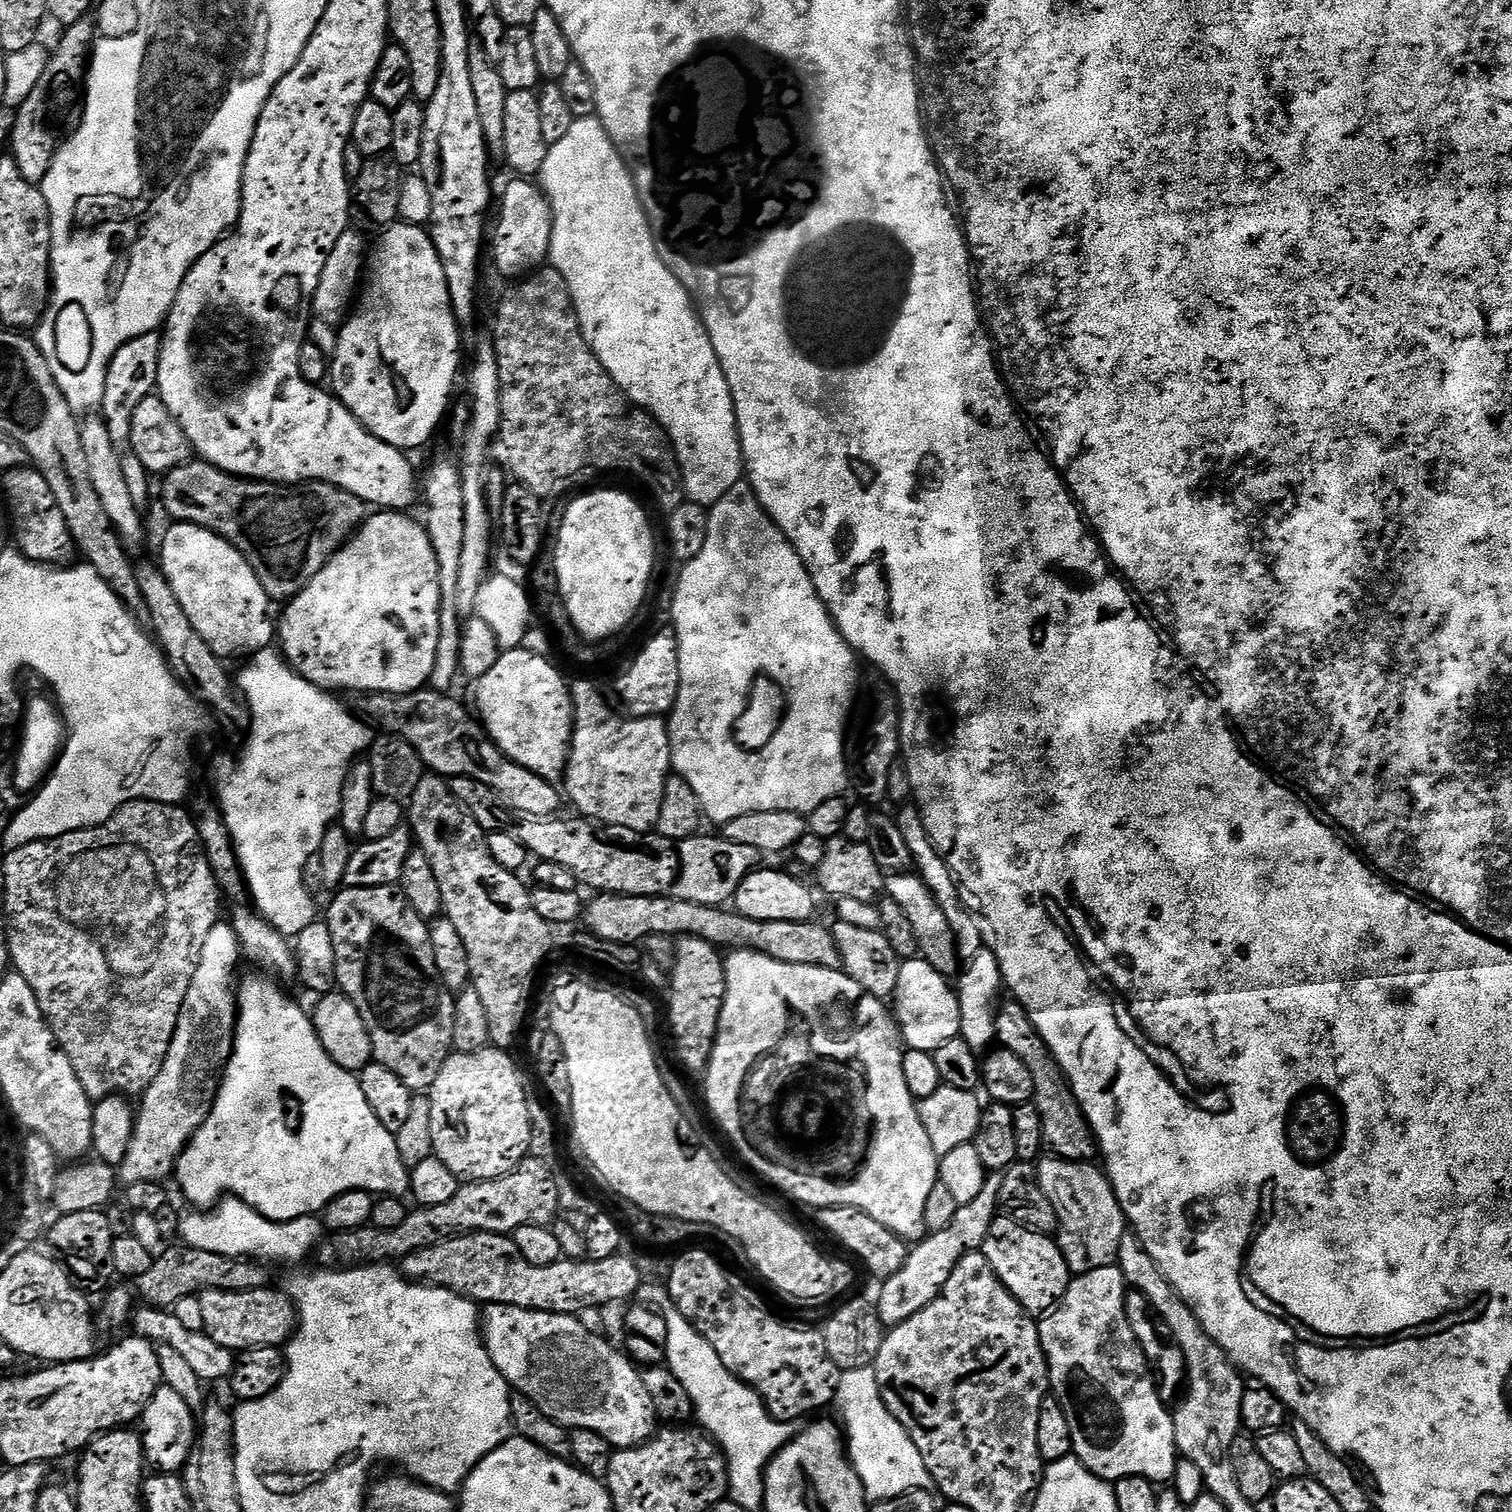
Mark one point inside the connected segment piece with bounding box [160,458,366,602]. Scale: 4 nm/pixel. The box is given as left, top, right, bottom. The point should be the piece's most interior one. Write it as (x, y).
(288, 533)

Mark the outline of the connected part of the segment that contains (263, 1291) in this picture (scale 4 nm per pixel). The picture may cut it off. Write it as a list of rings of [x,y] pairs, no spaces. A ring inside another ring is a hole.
[[[275,1287],[227,1292],[221,1288],[207,1288],[199,1293],[202,1302],[202,1318],[206,1322],[204,1335],[218,1346],[228,1348],[234,1354],[245,1352],[248,1348],[287,1345],[298,1327],[298,1313],[292,1297],[287,1291],[275,1292]]]

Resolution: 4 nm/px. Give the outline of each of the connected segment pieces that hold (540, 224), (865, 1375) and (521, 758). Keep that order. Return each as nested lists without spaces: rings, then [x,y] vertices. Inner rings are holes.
[[[512,178],[504,188],[504,193],[499,193],[498,208],[500,204],[500,221],[496,224],[496,233],[490,236],[490,252],[496,268],[504,276],[523,278],[539,269],[548,260],[550,238],[552,237],[552,211],[548,205],[548,198],[531,179]]]
[[[875,1367],[844,1372],[834,1404],[840,1407],[839,1419],[846,1433],[846,1455],[869,1501],[889,1500],[907,1492],[936,1488],[930,1470],[926,1470],[926,1462],[922,1462],[922,1454],[918,1454],[918,1446],[914,1446],[908,1431],[896,1421],[894,1414],[890,1414],[880,1393]]]
[[[521,646],[501,651],[498,662],[491,670],[475,681],[476,708],[485,732],[492,737],[515,764],[521,764],[526,770],[538,774],[553,782],[559,781],[566,771],[568,748],[572,744],[572,726],[576,723],[576,709],[572,707],[572,694],[569,681],[544,656],[536,652],[527,652]]]

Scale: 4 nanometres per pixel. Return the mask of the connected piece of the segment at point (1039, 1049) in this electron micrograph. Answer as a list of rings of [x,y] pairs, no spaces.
[[[1009,1002],[999,1005],[996,1013],[996,1038],[1001,1049],[1016,1054],[1030,1070],[1034,1080],[1032,1100],[1038,1106],[1038,1114],[1042,1114],[1045,1149],[1053,1157],[1062,1160],[1095,1161],[1098,1156],[1098,1145],[1096,1137],[1092,1135],[1092,1128],[1080,1109],[1080,1103],[1068,1084],[1062,1066],[1054,1058],[1050,1046],[1046,1046],[1042,1034],[1038,1034],[1034,1022],[1030,1022],[1028,1011],[1021,1004]]]

